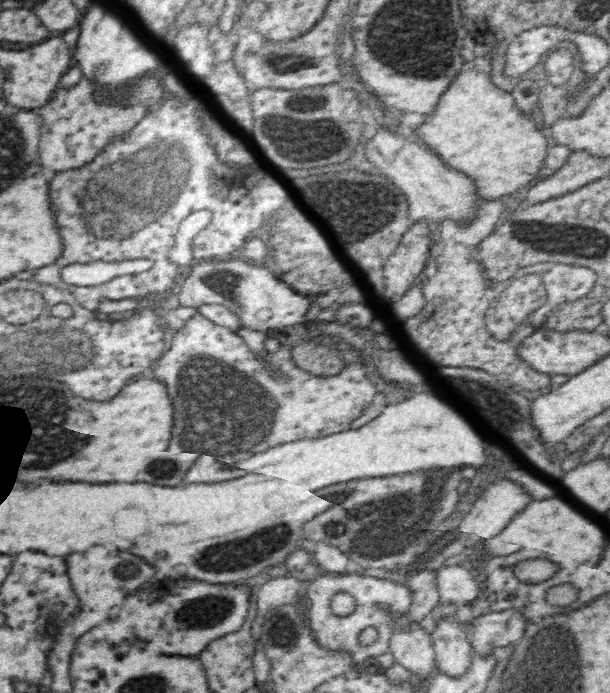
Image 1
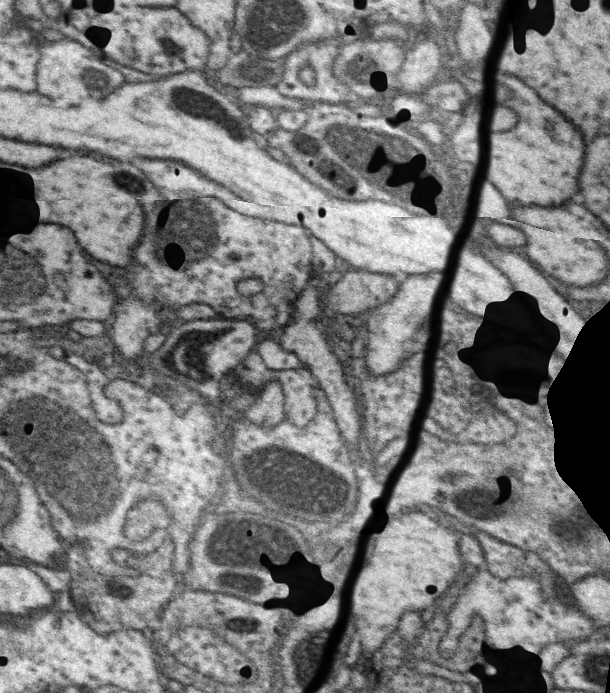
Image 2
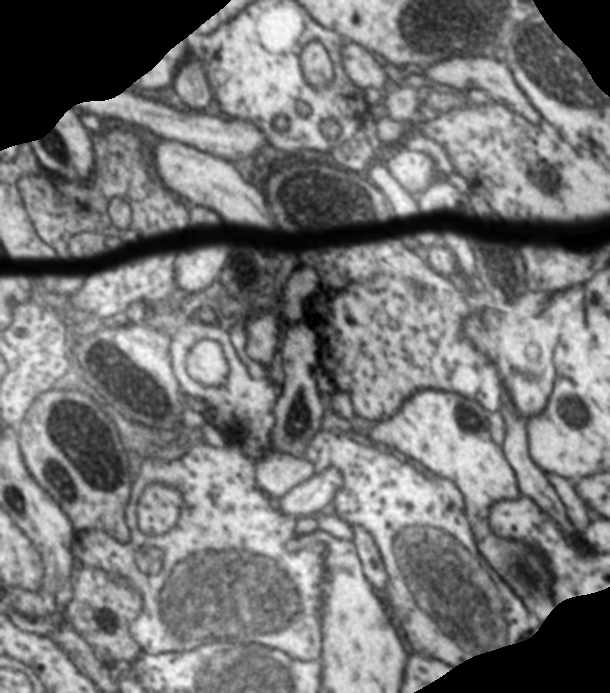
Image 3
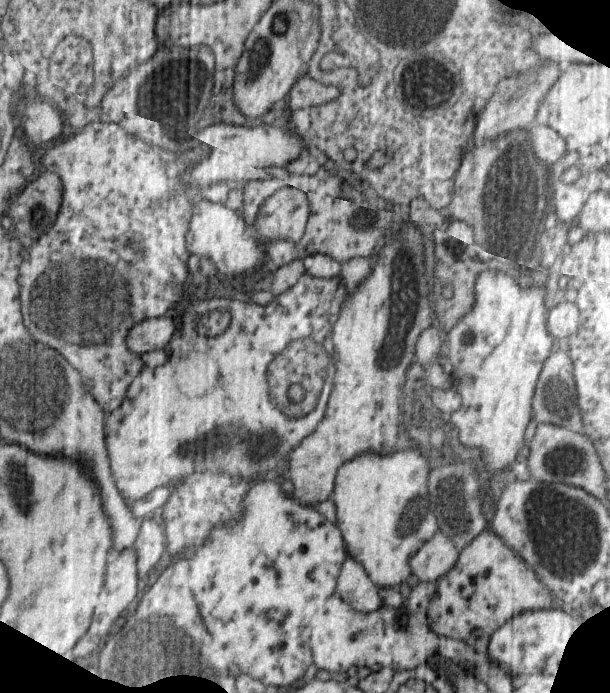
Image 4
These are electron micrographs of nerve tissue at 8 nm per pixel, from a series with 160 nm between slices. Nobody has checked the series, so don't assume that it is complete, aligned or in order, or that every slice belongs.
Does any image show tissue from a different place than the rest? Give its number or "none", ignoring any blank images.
none

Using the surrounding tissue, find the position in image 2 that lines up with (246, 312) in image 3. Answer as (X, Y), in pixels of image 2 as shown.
(321, 348)

